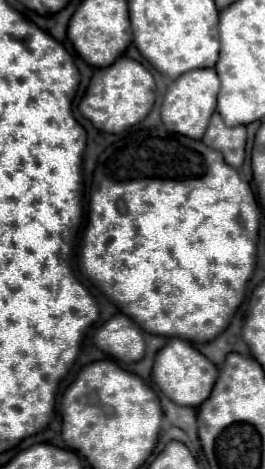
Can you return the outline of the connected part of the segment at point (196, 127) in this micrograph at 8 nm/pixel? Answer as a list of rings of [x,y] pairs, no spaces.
[[[195,69],[195,71],[183,73],[179,79],[175,79],[169,85],[167,95],[163,99],[163,107],[161,107],[163,125],[171,133],[181,133],[185,137],[201,139],[209,125],[209,119],[215,111],[217,93],[219,93],[219,77],[217,77],[215,69]]]

